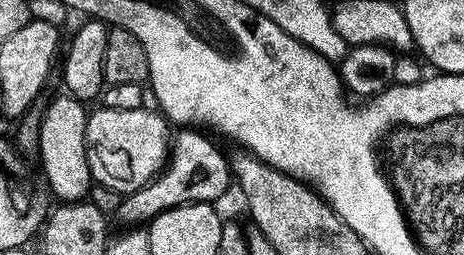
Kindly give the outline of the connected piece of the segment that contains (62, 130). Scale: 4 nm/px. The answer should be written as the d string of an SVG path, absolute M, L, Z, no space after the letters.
M61 94L61 97L50 106L44 109L41 121L41 146L39 157L41 164L45 167L45 176L49 179L49 188L61 199L61 202L81 202L89 192L89 187L94 187L95 181L89 166L89 147L85 142L87 138L87 126L89 125L90 113L86 105L80 100L74 99L68 94Z

